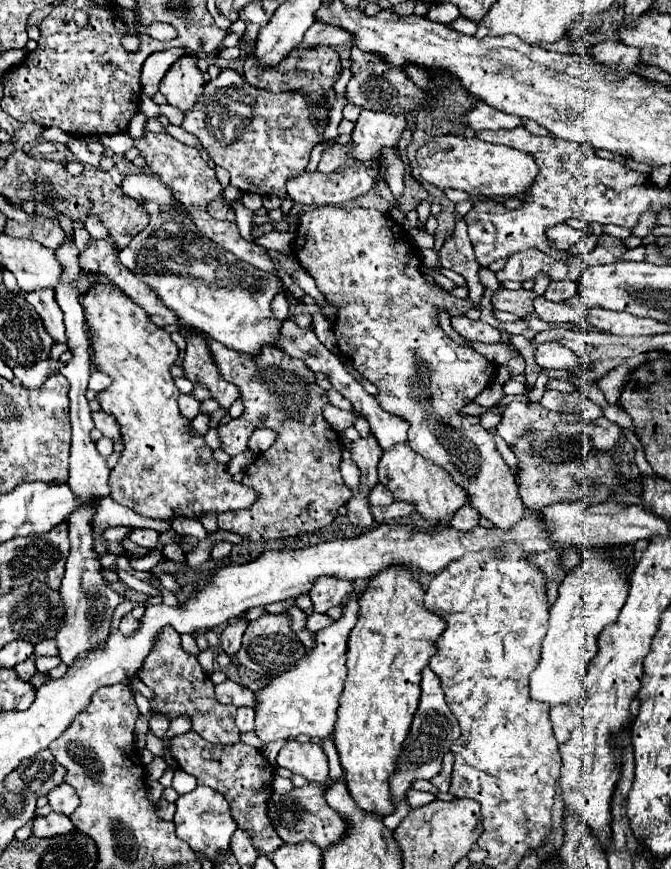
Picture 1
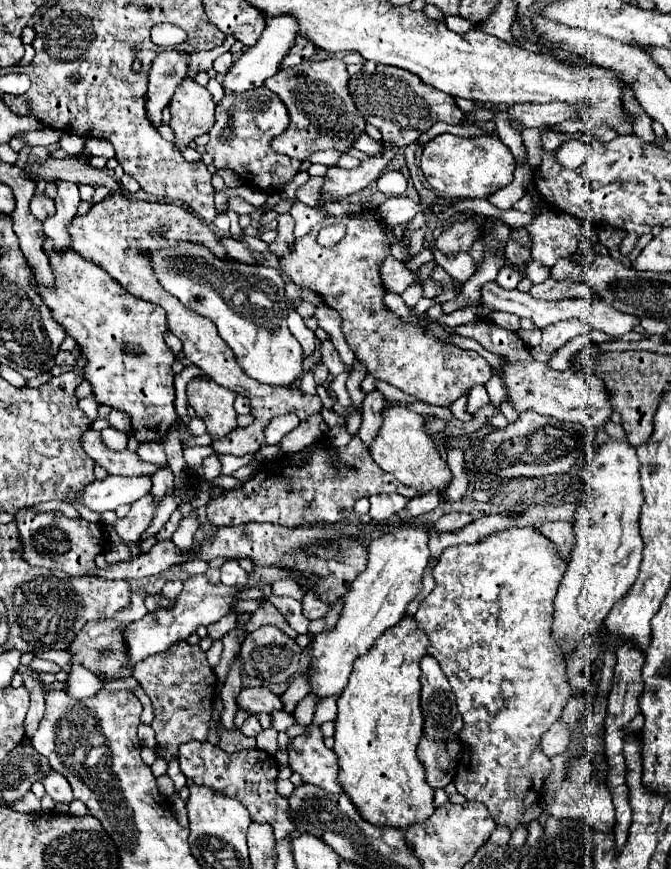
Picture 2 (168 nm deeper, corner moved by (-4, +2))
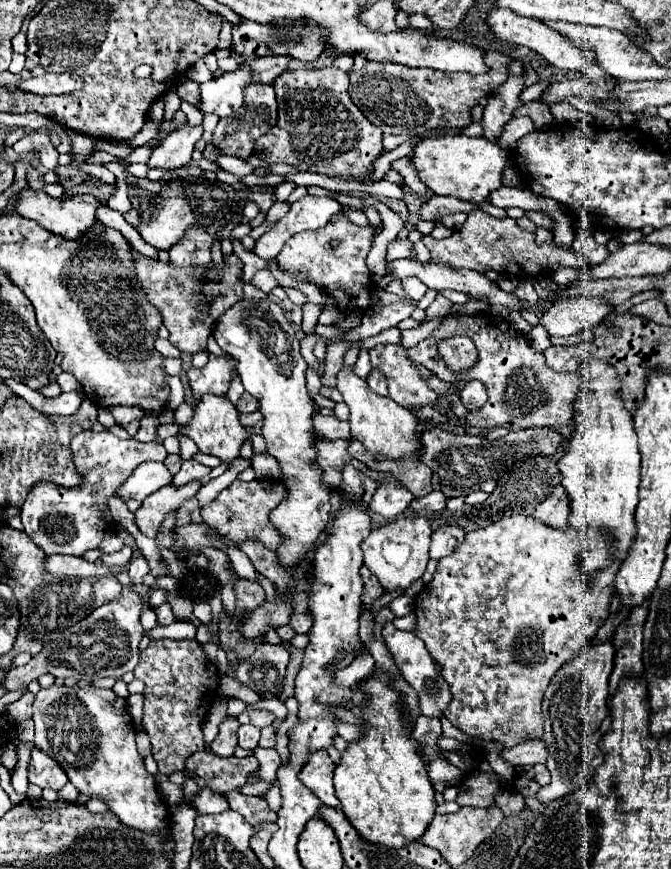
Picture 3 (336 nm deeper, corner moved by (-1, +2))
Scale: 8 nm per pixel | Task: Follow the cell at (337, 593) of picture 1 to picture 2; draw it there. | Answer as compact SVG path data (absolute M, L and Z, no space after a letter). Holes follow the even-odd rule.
M305 593L301 605L303 605L303 615L305 615L309 621L321 619L321 617L325 617L327 611L329 611L329 605L323 605L317 597L311 597L311 593Z

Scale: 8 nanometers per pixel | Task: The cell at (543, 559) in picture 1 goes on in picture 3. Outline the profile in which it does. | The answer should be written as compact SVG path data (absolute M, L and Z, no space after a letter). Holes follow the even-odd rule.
M556 485L552 495L534 509L532 517L536 517L538 521L546 523L552 529L566 529L568 527L568 513L570 513L570 501L564 493L564 487Z

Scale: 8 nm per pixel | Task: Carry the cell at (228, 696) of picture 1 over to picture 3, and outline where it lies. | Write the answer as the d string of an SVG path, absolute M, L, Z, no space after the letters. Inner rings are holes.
M246 707L240 715L238 715L238 721L244 725L244 723L250 723L250 725L256 725L256 727L268 727L268 725L272 725L274 721L276 721L276 717L274 717L274 713L270 713L270 711L266 711L266 709L250 709L250 707Z

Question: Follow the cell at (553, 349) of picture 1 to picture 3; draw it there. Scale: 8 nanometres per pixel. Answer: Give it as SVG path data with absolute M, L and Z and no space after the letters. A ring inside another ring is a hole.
M596 297L564 299L556 301L546 313L540 315L540 325L546 327L550 337L568 337L576 331L596 327L610 311L610 303Z

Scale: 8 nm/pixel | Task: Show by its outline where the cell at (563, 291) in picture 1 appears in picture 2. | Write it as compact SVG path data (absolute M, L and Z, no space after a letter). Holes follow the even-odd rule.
M569 257L559 259L559 261L553 265L553 269L551 269L551 277L558 281L579 281L581 273L582 266L573 263Z

